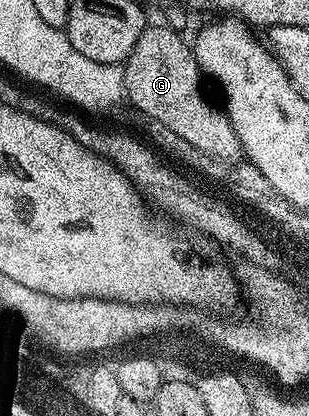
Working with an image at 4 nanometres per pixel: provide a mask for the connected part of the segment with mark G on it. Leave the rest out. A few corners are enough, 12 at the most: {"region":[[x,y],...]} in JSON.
{"region":[[146,27],[124,95],[207,157],[243,149],[190,41]]}

